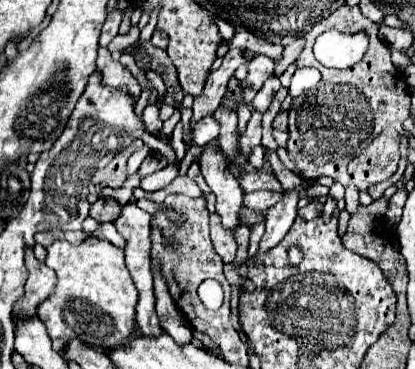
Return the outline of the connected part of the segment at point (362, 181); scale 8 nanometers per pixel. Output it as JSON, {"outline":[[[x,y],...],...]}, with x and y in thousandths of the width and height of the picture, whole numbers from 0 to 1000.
{"outline":[[[947,347],[918,358],[889,401],[841,444],[841,472],[851,499],[865,515],[887,515],[906,496],[920,493],[957,461],[961,439],[961,363]]]}

